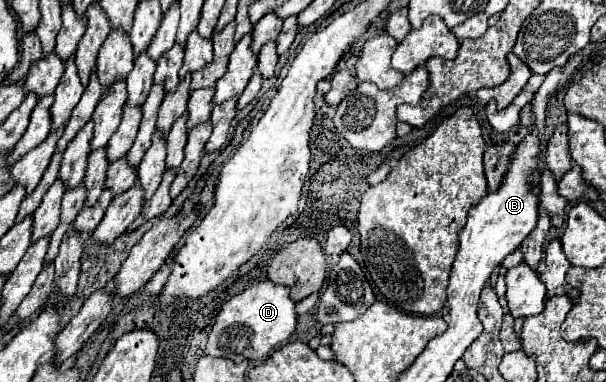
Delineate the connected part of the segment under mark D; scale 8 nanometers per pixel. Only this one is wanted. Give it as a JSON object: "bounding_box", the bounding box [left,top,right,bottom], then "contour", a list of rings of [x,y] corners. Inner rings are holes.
{"bounding_box":[206,279,296,361],"contour":[[[262,279],[222,305],[210,331],[206,353],[212,357],[228,357],[232,361],[260,361],[288,341],[288,337],[296,331],[296,323],[296,303],[290,299],[290,291],[270,279]]]}

